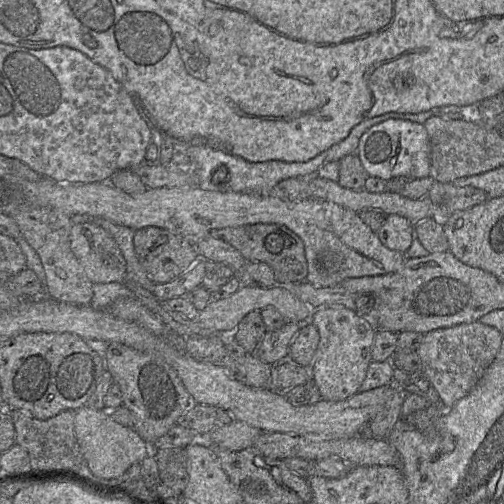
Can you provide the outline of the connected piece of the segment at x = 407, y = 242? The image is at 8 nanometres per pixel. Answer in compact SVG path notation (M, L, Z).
M390 214L376 233L384 246L404 254L412 243L413 230L405 217Z

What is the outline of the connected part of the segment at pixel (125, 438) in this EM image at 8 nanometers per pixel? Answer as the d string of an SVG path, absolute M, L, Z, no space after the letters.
M87 406L75 411L74 433L90 471L99 478L112 479L121 476L134 463L141 463L151 453L151 446L147 444L131 427L125 427L115 422L108 414L109 410L93 410Z

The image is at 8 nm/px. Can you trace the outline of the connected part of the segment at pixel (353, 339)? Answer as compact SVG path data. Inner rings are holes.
M323 306L312 311L310 320L319 332L319 344L309 365L310 378L318 387L322 400L341 401L359 392L372 362L372 345L376 330L356 313L342 306Z

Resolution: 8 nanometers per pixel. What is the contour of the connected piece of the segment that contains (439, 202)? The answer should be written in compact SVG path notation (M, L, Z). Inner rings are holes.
M434 182L425 196L432 203L431 219L444 222L456 211L461 211L481 204L489 196L474 187L456 187L452 183Z

